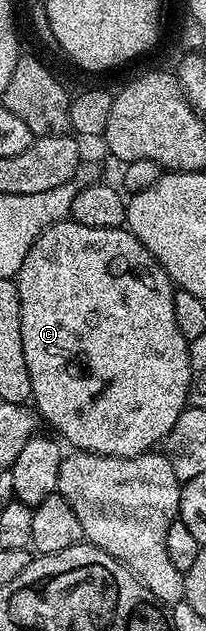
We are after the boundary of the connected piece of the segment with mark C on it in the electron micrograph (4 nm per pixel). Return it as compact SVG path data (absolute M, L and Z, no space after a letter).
M69 218L61 220L58 224L50 224L44 231L38 235L36 242L32 242L32 246L28 250L28 254L24 254L24 262L20 266L16 283L20 290L20 330L24 338L24 362L28 362L28 374L32 377L32 404L36 409L39 417L43 421L46 420L59 432L57 435L74 450L83 452L95 452L96 454L104 454L105 456L139 456L145 452L151 451L155 446L161 445L165 441L166 436L172 430L172 426L176 426L176 418L180 418L180 414L188 407L188 390L190 389L190 345L186 339L186 335L180 330L180 326L176 324L176 306L174 305L174 293L176 285L170 279L170 275L158 265L158 260L146 247L140 243L131 232L125 227L120 228L97 228L96 226L84 226L80 222Z

